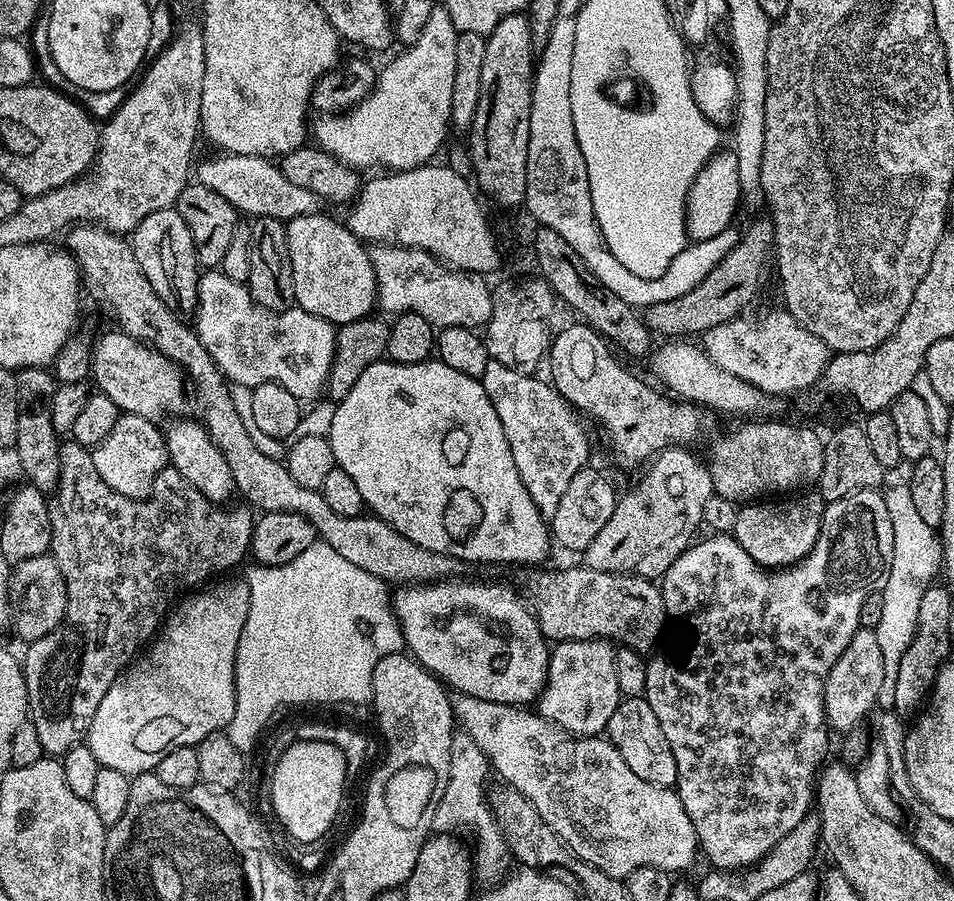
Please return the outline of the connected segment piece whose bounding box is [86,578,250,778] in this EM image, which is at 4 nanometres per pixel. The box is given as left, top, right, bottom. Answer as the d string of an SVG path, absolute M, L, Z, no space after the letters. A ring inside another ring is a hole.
M228 578L217 579L212 582L217 584L209 583L204 586L209 588L201 587L196 590L201 592L188 594L193 596L185 595L167 613L158 635L147 645L143 655L125 668L110 690L106 690L86 737L86 745L99 767L122 770L122 774L130 778L138 776L156 769L158 762L162 762L170 750L191 748L210 733L227 729L230 718L234 718L236 651L242 626L246 626L246 614L250 610L250 590L247 579L224 579Z

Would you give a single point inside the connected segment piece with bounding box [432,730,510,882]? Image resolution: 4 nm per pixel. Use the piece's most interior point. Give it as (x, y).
(464, 804)

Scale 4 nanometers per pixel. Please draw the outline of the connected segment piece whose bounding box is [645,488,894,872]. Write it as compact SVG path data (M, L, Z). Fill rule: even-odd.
M867 488L861 492L850 494L841 500L831 501L824 509L824 521L820 527L818 538L804 560L783 570L763 568L731 534L712 534L709 540L697 539L688 545L688 549L676 559L674 566L666 570L658 587L664 605L668 611L668 620L676 627L676 649L669 656L656 656L647 661L645 670L646 699L654 710L655 717L661 723L670 750L674 752L677 763L677 778L674 790L680 796L686 814L690 814L690 822L694 822L694 830L702 856L709 860L716 870L735 872L741 868L749 868L757 864L771 848L778 846L802 818L809 815L814 804L816 781L820 769L825 763L824 755L828 752L828 735L830 729L826 710L824 709L824 683L838 658L850 646L854 634L860 629L862 602L883 585L890 562L894 558L894 526L890 526L890 513L886 511L886 502L879 491Z

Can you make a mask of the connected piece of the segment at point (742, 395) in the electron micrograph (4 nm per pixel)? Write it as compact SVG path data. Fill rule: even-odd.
M664 342L661 344L664 345L660 349L657 347L650 356L652 372L665 384L663 387L670 388L668 390L679 399L686 400L690 404L698 404L713 413L730 412L738 416L748 416L744 418L759 417L756 416L759 412L767 410L770 402L768 393L758 390L758 386L742 378L736 378L729 371L722 370L722 366L718 366L714 358L710 358L699 343Z

